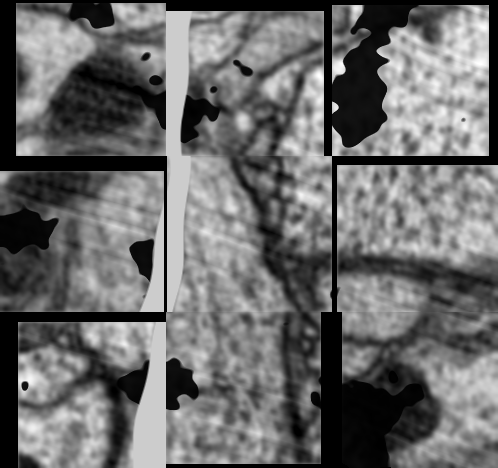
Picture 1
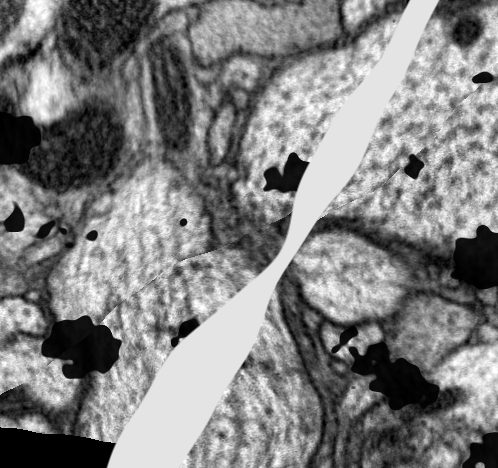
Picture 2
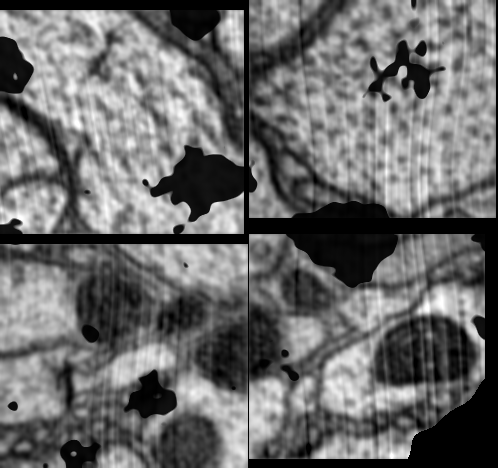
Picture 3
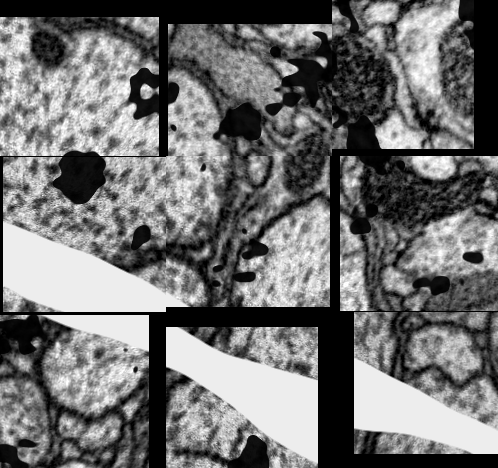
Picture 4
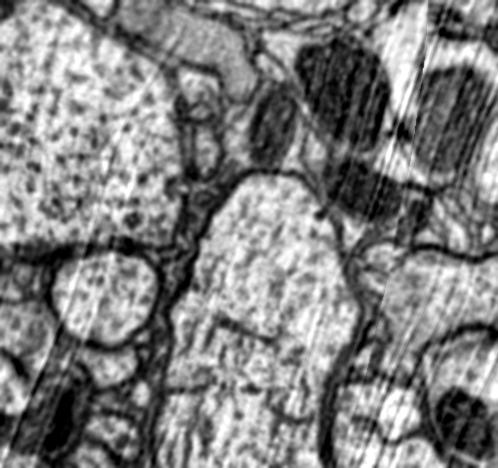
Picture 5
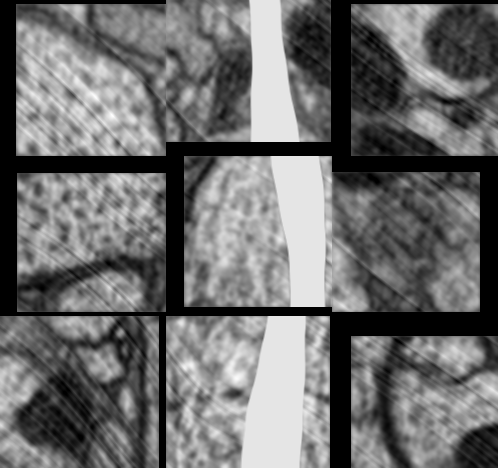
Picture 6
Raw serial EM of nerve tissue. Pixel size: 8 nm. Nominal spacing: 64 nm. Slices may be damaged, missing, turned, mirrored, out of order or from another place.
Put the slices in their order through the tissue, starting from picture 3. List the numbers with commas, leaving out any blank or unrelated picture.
3, 1, 6, 5, 2, 4

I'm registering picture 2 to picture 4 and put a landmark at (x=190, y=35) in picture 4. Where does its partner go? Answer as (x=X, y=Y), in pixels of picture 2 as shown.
(x=320, y=13)

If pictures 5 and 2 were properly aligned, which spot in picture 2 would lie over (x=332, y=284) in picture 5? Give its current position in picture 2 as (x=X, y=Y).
(x=73, y=258)

